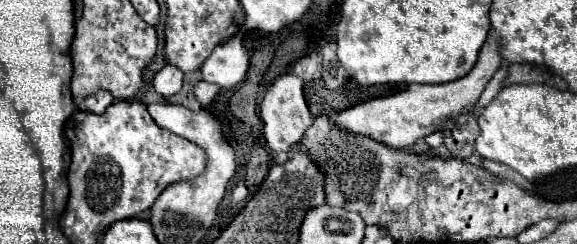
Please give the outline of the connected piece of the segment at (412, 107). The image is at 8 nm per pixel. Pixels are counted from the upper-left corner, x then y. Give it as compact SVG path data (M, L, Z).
M490 36L478 56L476 66L460 80L448 82L448 84L424 84L416 86L410 84L406 90L396 92L392 96L374 98L362 104L356 104L352 108L346 108L334 116L336 124L348 132L364 134L370 138L376 138L392 148L410 148L416 140L422 140L424 136L440 130L444 126L444 118L454 118L456 114L466 114L474 108L480 94L484 92L488 80L494 76L494 72L502 66L500 56L500 42L496 36Z

